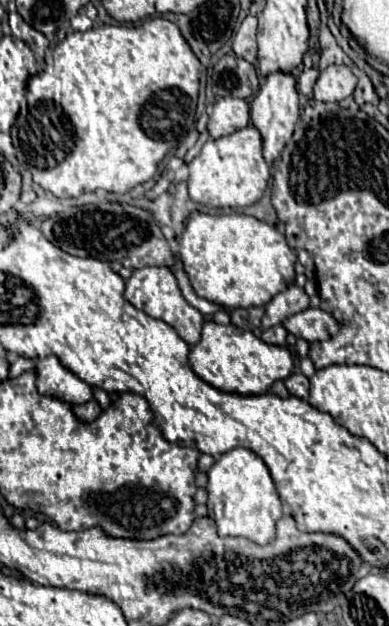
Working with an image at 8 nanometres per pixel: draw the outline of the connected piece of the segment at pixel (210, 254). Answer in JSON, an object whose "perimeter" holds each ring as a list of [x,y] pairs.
{"perimeter":[[[191,213],[179,245],[179,255],[195,293],[227,309],[263,307],[295,283],[295,251],[277,227],[255,217]]]}

